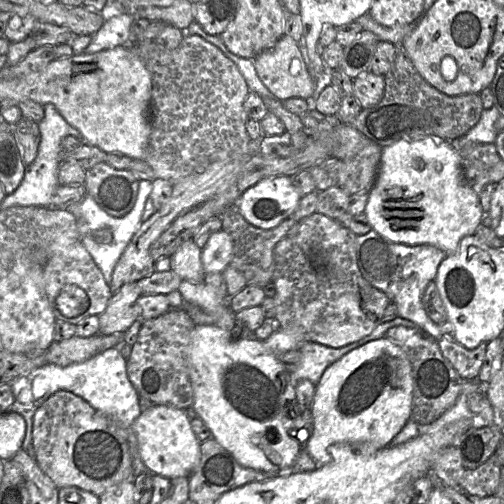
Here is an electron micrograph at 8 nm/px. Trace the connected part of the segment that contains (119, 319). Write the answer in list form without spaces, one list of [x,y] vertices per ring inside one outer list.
[[[136,282],[124,284],[113,293],[106,309],[99,315],[99,333],[111,335],[125,332],[132,323],[140,319],[138,298],[142,294]]]

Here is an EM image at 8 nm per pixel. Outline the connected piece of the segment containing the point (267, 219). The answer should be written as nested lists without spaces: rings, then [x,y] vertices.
[[[287,175],[263,178],[238,199],[243,217],[259,228],[273,228],[296,209],[301,194]]]

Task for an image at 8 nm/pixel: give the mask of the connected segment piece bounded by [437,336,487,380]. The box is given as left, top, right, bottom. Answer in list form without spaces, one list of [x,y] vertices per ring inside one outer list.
[[[441,336],[437,343],[442,355],[462,378],[471,380],[478,376],[487,343],[481,343],[473,349],[467,349],[458,342],[450,341],[444,336]]]

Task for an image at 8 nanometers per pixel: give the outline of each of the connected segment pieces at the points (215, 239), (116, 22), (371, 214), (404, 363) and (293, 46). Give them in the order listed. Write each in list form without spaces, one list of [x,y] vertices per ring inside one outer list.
[[[223,229],[213,232],[201,249],[201,262],[205,273],[221,273],[232,261],[232,240]]]
[[[125,13],[108,16],[101,29],[92,36],[91,44],[85,53],[95,54],[117,47],[131,46],[130,43],[135,42],[135,36],[132,36],[134,21],[133,16]]]
[[[427,136],[380,145],[380,163],[364,212],[373,230],[394,243],[432,245],[446,254],[453,254],[464,237],[475,234],[482,223],[483,211],[478,195],[464,178],[463,160],[451,142]]]
[[[386,337],[369,341],[331,364],[316,384],[311,406],[313,431],[305,447],[319,466],[331,461],[328,448],[336,443],[355,446],[361,453],[375,453],[391,445],[393,439],[410,420],[412,400],[412,368],[404,351]]]
[[[284,34],[274,46],[261,52],[253,61],[260,80],[280,100],[295,96],[303,99],[312,97],[316,80],[307,70],[298,43],[292,37]]]

